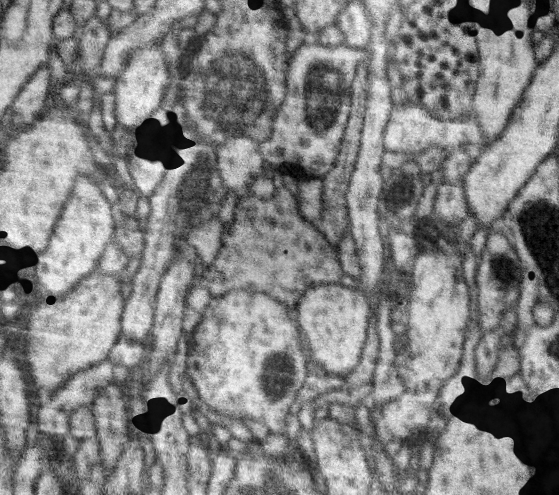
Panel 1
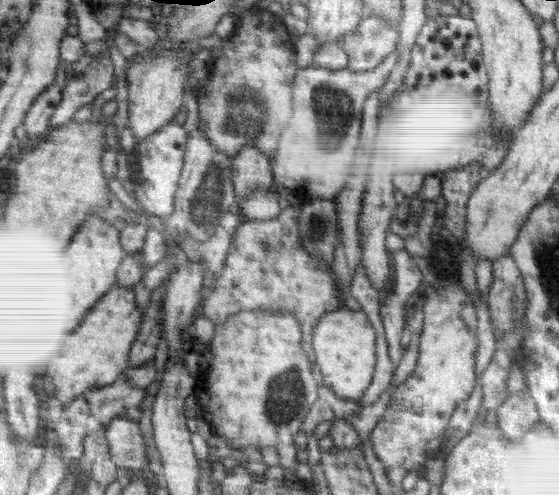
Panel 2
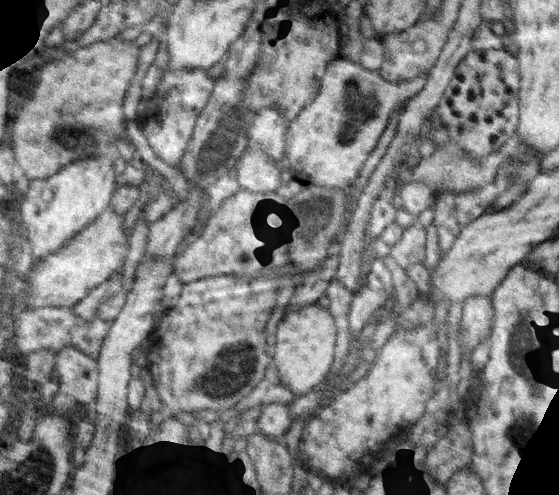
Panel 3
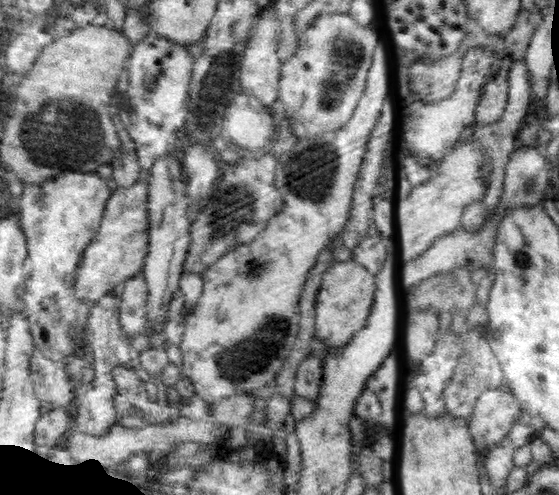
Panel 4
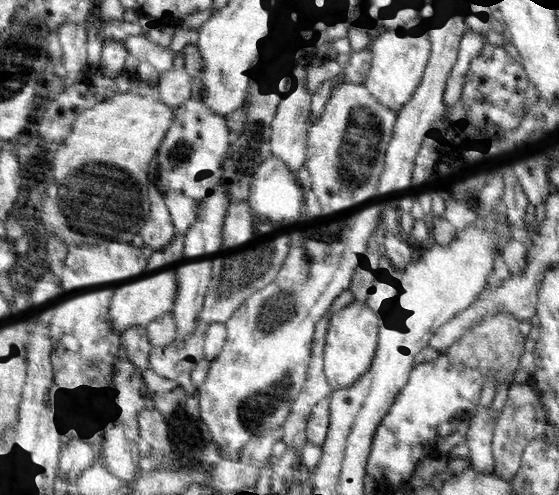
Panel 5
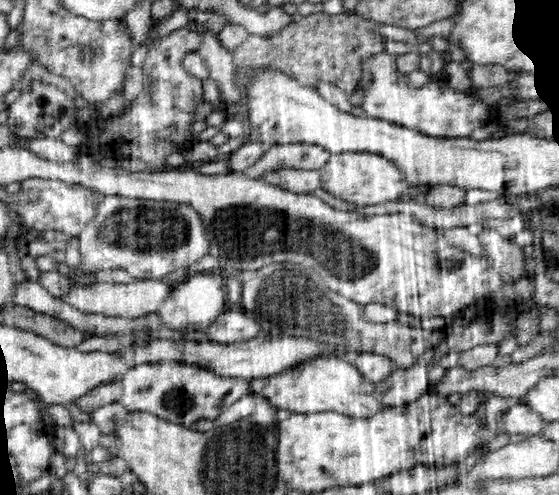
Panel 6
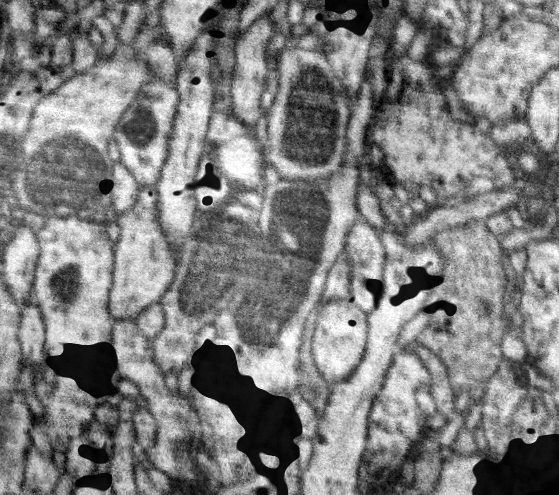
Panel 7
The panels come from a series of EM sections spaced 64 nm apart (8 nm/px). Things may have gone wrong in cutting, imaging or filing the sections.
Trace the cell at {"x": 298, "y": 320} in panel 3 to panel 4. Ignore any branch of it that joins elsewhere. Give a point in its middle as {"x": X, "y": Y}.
{"x": 347, "y": 297}

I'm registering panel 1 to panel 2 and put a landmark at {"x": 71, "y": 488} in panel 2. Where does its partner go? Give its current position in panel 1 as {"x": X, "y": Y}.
{"x": 62, "y": 465}

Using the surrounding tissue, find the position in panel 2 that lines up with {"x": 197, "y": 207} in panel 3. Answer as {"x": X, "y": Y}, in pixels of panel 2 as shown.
{"x": 206, "y": 250}

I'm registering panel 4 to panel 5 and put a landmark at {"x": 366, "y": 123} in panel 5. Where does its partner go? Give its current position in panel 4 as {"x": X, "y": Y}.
{"x": 346, "y": 51}

